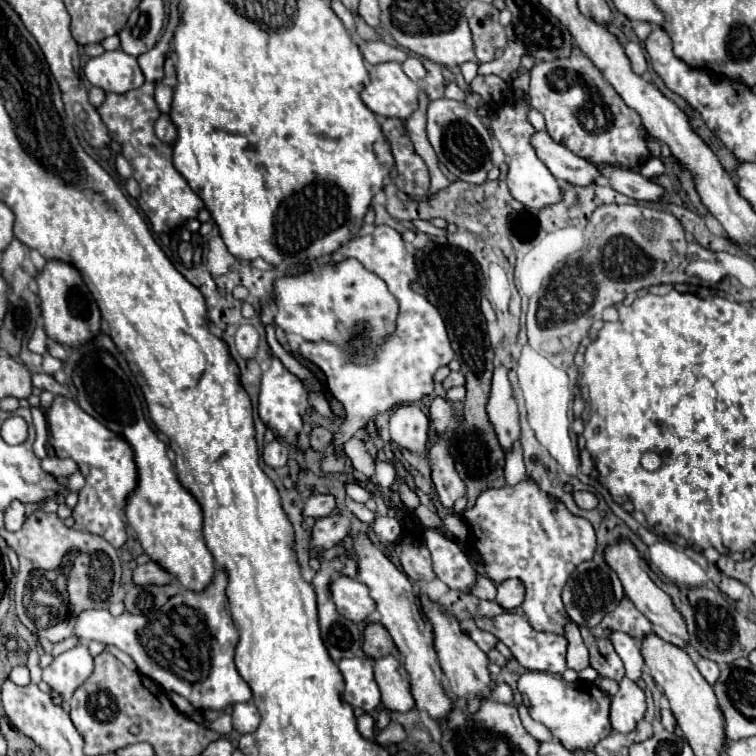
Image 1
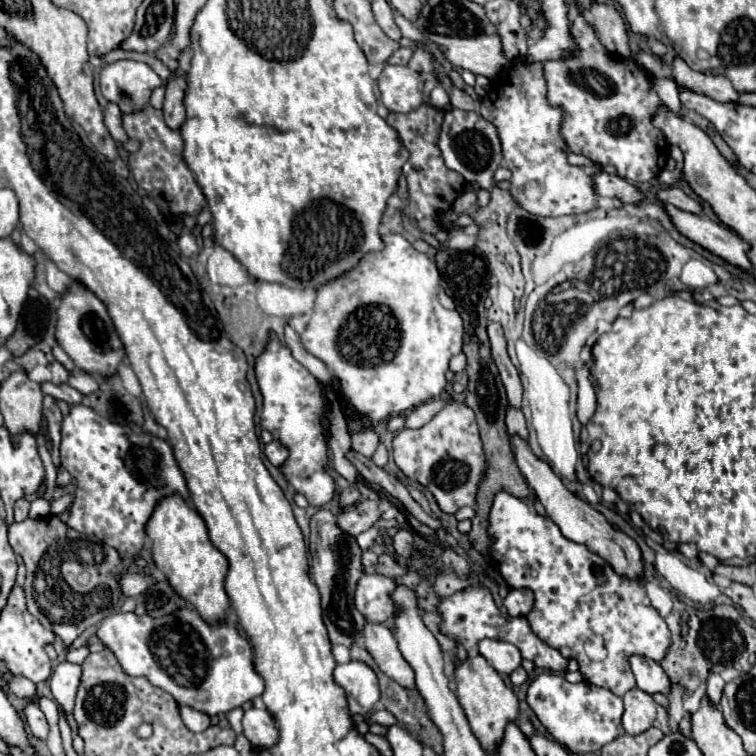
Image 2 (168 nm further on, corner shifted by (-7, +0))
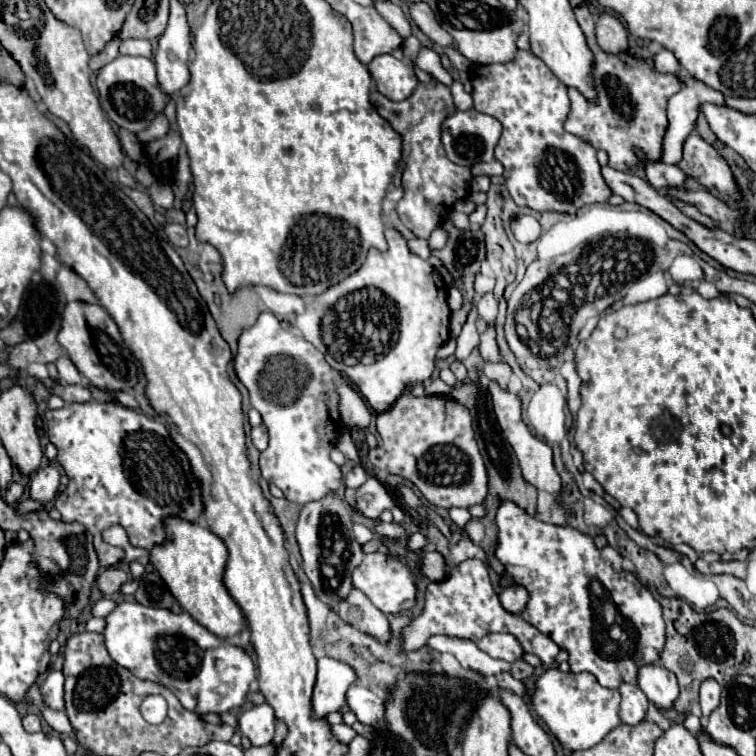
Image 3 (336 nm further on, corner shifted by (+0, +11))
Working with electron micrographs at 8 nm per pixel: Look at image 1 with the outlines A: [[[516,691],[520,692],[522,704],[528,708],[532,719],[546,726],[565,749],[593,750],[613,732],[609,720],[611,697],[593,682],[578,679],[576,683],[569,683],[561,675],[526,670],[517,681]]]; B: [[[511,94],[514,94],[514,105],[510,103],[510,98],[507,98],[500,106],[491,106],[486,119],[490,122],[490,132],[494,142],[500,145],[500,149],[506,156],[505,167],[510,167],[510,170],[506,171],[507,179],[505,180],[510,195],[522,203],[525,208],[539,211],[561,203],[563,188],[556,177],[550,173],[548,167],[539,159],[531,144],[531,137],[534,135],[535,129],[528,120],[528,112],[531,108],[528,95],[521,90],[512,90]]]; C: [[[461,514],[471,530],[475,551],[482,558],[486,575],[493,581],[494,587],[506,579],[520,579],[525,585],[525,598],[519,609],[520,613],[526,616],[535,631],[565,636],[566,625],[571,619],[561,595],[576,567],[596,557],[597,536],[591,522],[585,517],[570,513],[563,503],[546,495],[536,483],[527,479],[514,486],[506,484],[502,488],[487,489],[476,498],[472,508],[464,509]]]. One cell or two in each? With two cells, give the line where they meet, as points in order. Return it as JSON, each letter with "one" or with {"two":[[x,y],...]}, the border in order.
{"A":"one","B":"one","C":"one"}

